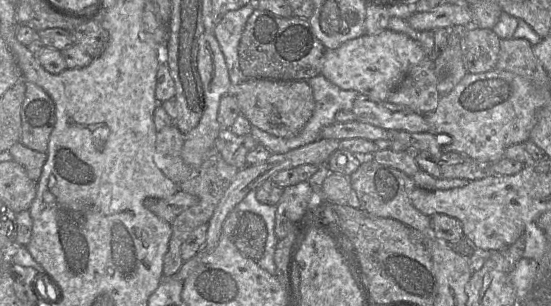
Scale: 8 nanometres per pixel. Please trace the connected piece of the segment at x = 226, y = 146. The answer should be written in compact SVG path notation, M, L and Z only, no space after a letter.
M222 128L214 142L214 147L220 152L229 165L242 169L246 164L246 155L259 144L251 134L235 135L228 128Z

